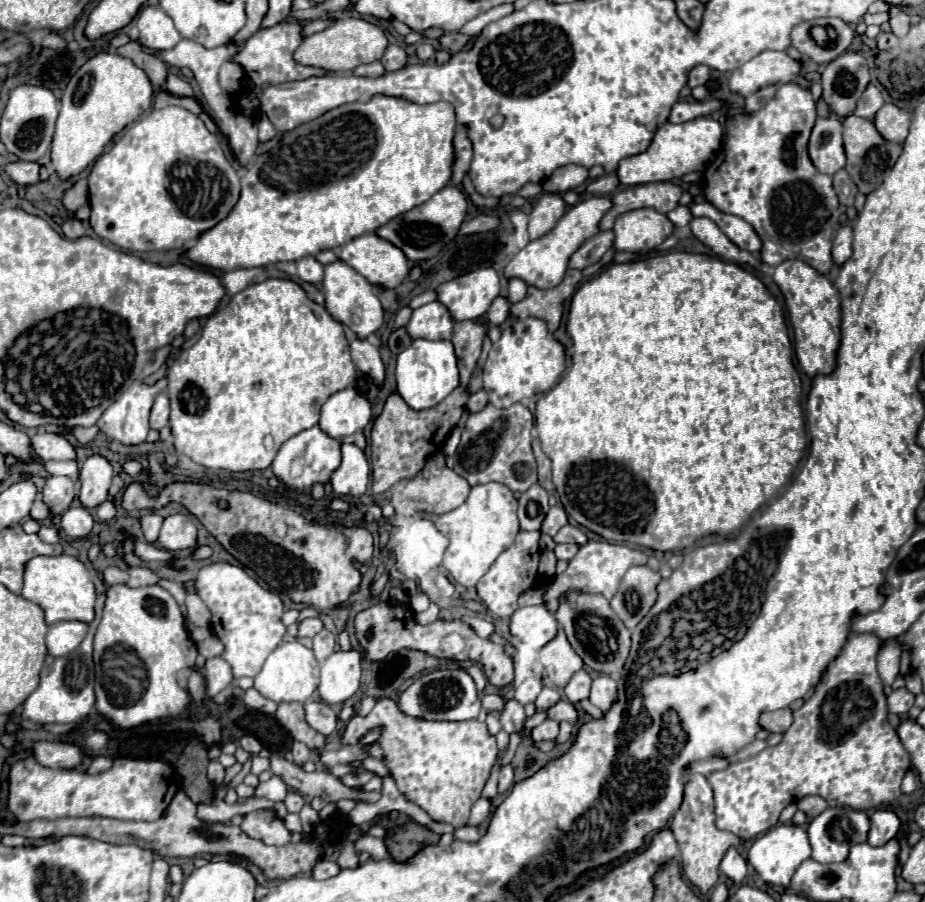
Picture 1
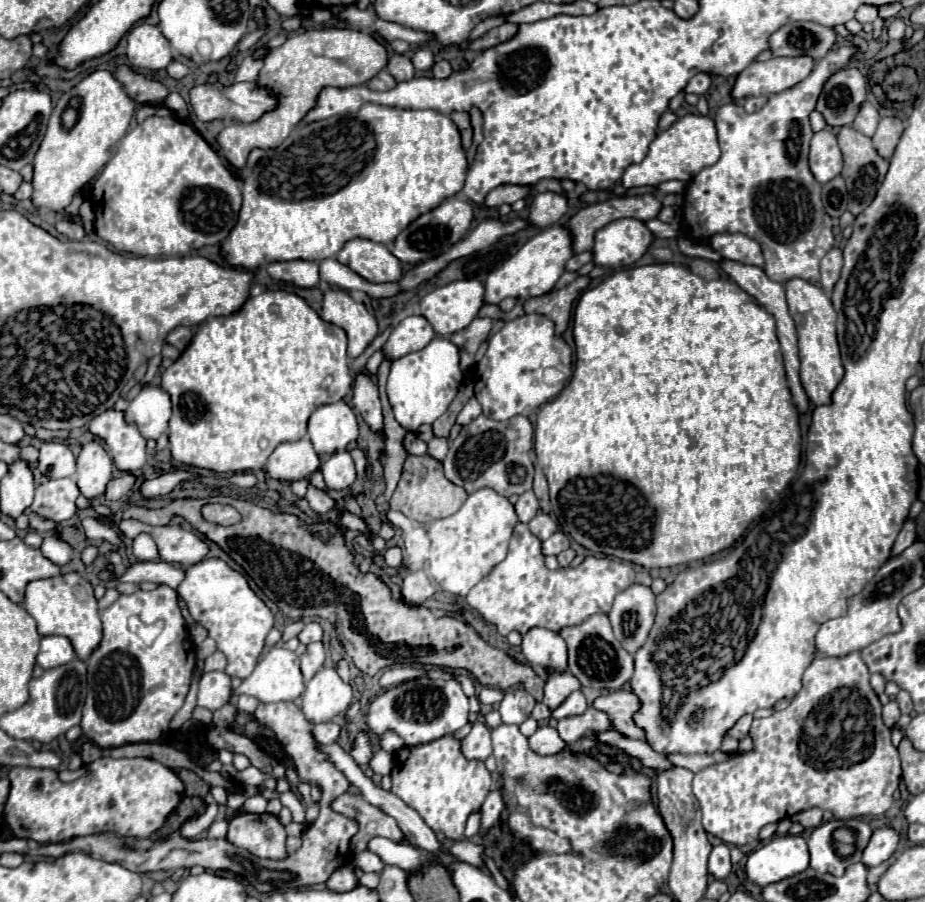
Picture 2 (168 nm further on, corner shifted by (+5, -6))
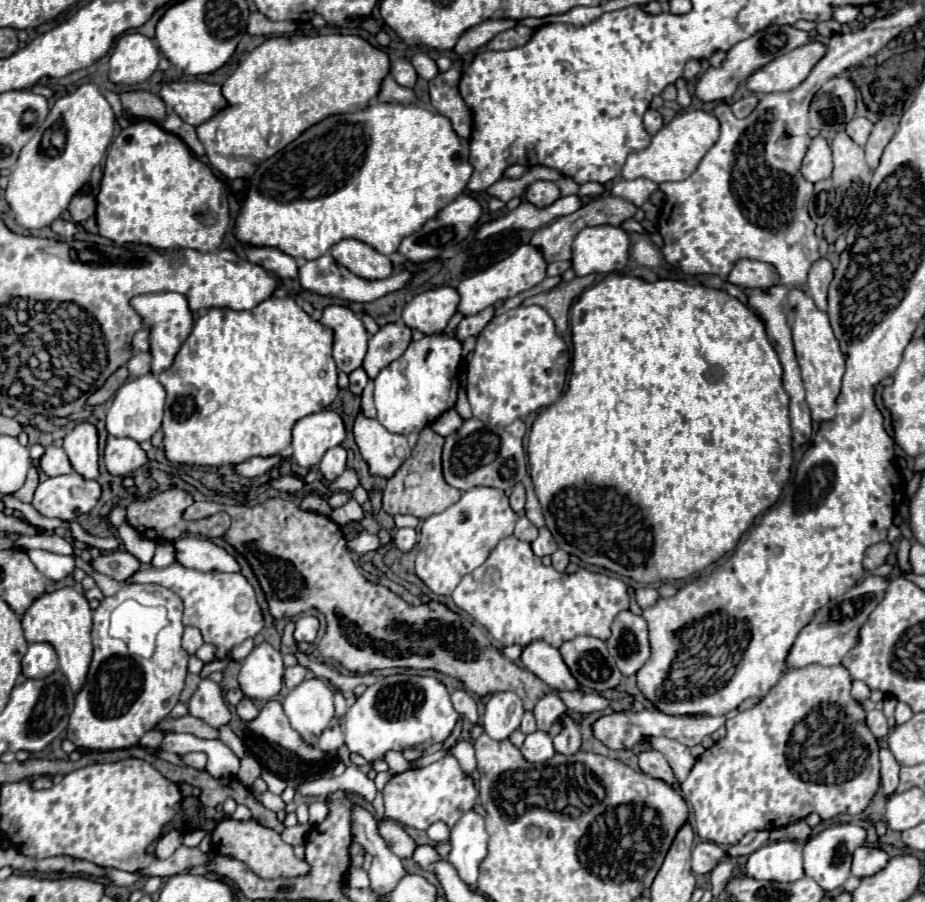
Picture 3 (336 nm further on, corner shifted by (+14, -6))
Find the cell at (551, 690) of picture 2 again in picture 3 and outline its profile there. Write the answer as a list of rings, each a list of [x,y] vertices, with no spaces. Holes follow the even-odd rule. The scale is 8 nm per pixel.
[[[556,693],[544,695],[534,707],[534,717],[538,721],[538,729],[542,729],[542,731],[548,731],[550,725],[554,721],[558,721],[560,715],[564,715],[564,713],[566,713],[566,705]]]

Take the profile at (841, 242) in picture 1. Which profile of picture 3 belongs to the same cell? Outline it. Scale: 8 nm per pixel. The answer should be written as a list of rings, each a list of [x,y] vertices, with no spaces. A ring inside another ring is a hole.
[[[820,257],[818,261],[814,261],[808,273],[808,295],[822,311],[826,311],[826,291],[832,281],[832,273],[834,273],[834,267],[826,257]]]

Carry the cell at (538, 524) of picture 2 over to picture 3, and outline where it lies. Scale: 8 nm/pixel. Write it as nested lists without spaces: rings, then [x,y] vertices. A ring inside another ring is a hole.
[[[520,515],[518,521],[516,521],[514,535],[516,535],[520,541],[528,541],[528,543],[532,543],[532,541],[538,537],[538,527],[534,527],[534,525],[526,519],[526,515]]]

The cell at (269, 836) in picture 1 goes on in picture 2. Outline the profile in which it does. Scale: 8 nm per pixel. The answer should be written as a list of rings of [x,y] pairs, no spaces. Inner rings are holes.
[[[241,813],[229,821],[227,841],[261,859],[287,859],[287,833],[275,815]]]

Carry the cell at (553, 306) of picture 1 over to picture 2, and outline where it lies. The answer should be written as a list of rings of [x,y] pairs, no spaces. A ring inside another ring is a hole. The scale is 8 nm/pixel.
[[[577,277],[571,285],[543,297],[533,297],[525,303],[525,313],[543,313],[555,323],[555,333],[563,335],[569,325],[573,303],[587,289],[589,277]]]

